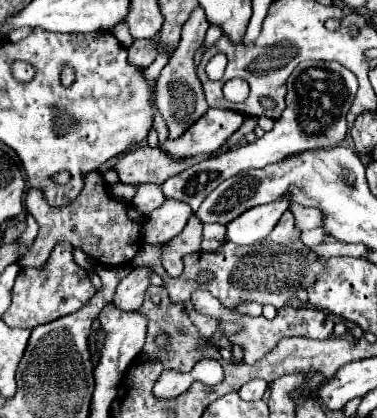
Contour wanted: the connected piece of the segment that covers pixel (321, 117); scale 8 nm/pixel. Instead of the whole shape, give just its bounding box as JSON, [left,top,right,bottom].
[161,60,357,210]

